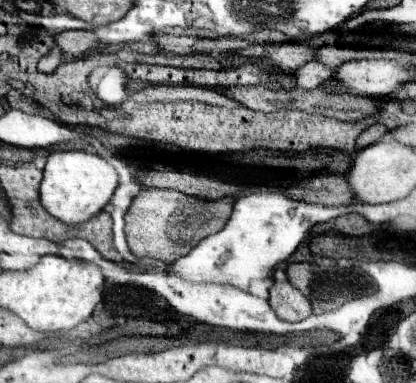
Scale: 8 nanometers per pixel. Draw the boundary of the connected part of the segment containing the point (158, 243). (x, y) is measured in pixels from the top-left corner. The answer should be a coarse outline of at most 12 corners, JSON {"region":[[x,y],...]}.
{"region":[[142,188],[126,212],[136,256],[172,264],[228,222],[236,198]]}

